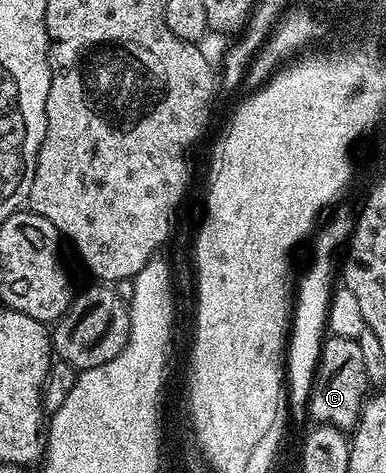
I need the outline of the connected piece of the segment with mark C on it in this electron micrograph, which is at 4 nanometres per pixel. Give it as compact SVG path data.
M330 335L323 340L322 350L318 356L318 366L314 372L314 382L310 388L310 399L308 402L308 417L311 422L320 425L331 425L343 431L353 430L358 424L358 416L362 410L362 402L368 396L368 380L365 375L363 354L360 352L357 340L350 335L341 335L342 337L334 337L338 335Z

